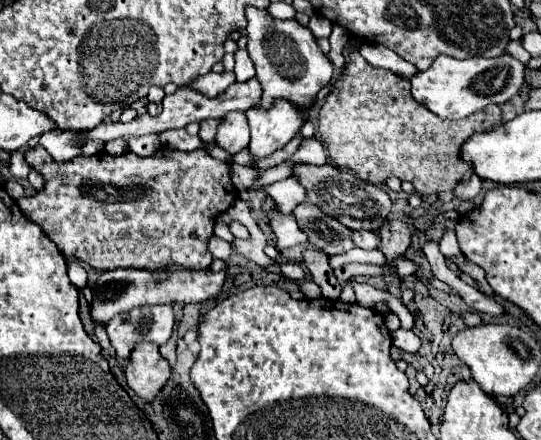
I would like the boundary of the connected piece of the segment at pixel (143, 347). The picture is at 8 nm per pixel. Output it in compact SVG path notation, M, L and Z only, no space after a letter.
M136 343L136 347L132 349L132 355L128 359L128 367L126 367L126 381L128 387L132 391L136 391L138 397L152 401L156 397L156 393L162 389L162 385L166 383L166 379L170 377L170 365L168 361L160 355L160 349L156 347L156 343Z

